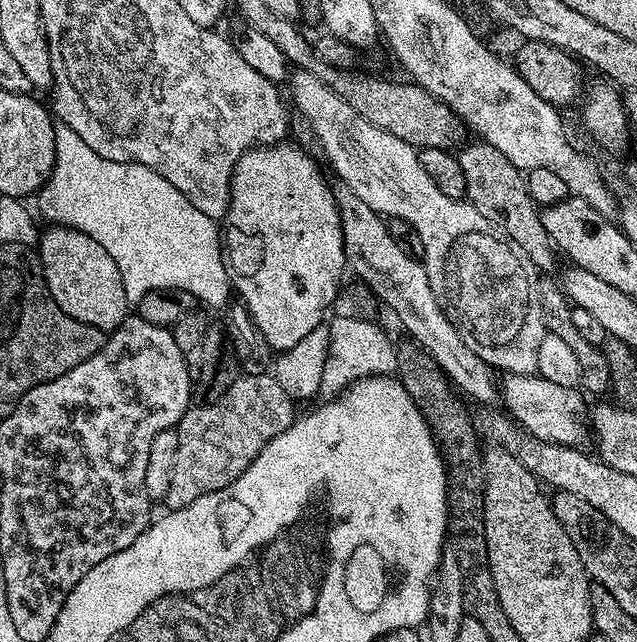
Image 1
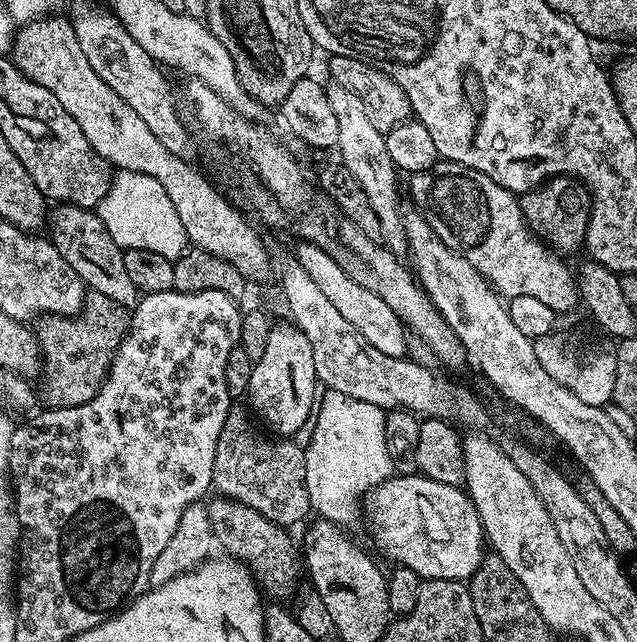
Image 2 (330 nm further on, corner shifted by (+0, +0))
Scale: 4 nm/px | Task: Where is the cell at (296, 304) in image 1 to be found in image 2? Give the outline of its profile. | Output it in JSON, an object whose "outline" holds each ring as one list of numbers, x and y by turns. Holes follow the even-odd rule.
{"outline":[[292,322,273,323,266,351,261,360,252,365,247,395,247,399,252,400,251,411,265,425,268,423,277,437,292,438,314,409,314,400,318,397,316,388,318,389,318,381,310,341]]}

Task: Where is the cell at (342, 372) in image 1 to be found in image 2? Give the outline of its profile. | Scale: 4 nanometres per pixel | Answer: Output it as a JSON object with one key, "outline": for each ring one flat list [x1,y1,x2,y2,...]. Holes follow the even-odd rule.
{"outline":[[330,389,323,391,317,410,316,428,304,451,307,494,319,517,351,528,359,522,360,516,362,520,359,504,365,495,396,472,386,438,387,413,370,402]]}

